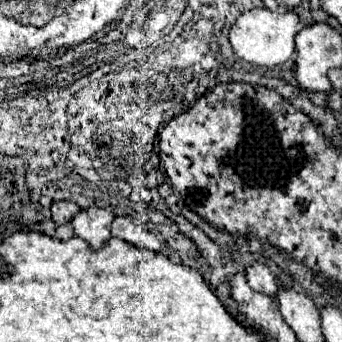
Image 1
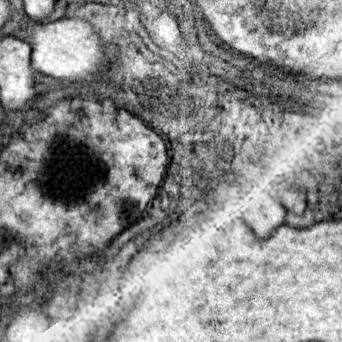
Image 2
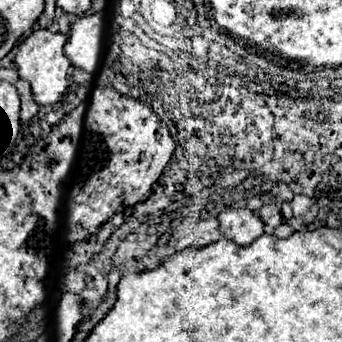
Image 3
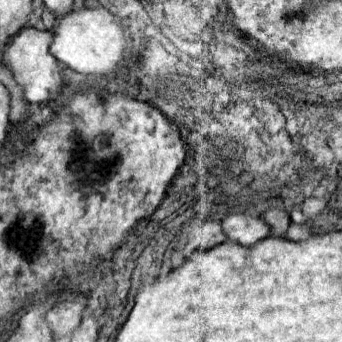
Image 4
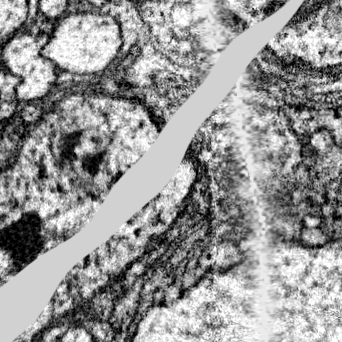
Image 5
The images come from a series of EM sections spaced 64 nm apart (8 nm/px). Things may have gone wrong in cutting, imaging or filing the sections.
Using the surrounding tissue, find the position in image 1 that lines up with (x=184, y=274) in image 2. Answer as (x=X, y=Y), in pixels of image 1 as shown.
(x=171, y=288)

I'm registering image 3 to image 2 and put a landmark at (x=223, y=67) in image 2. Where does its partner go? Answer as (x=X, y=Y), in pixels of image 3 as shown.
(x=223, y=52)

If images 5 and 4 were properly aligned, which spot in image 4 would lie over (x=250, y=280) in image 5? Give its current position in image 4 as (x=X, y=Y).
(x=230, y=262)

